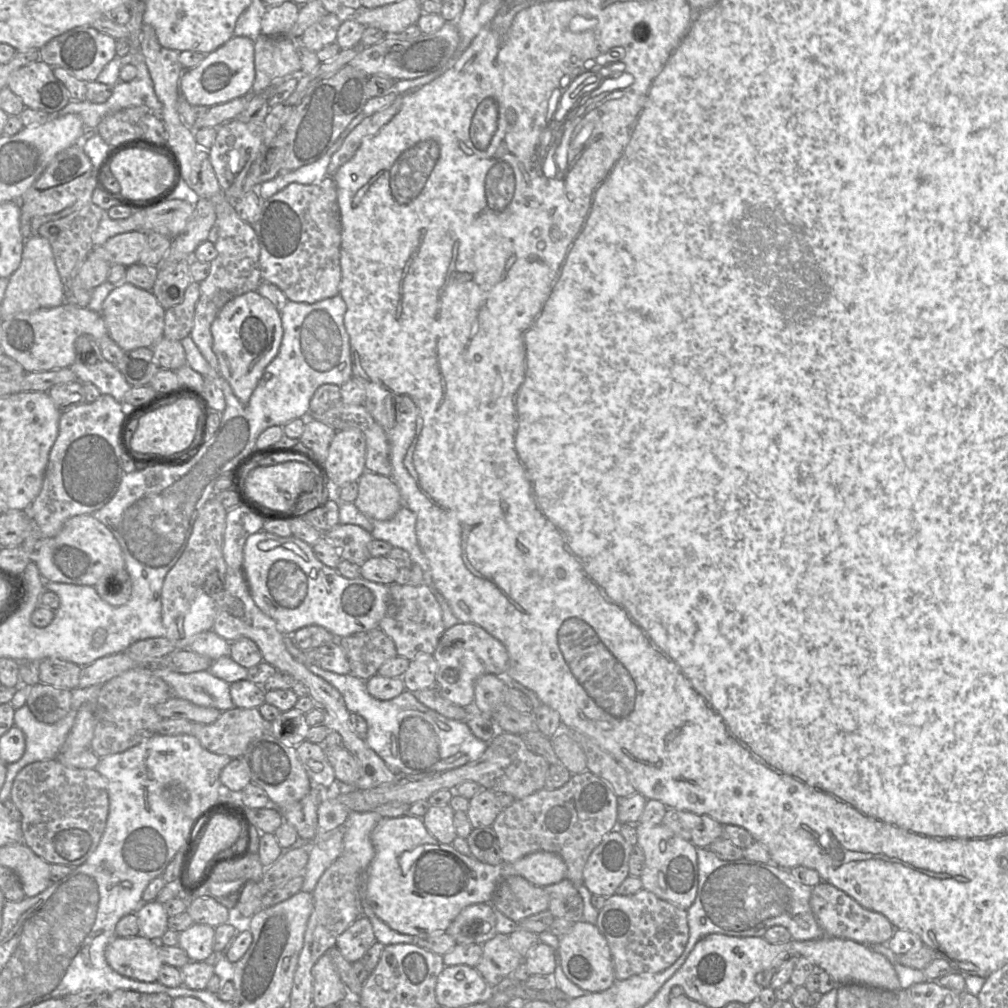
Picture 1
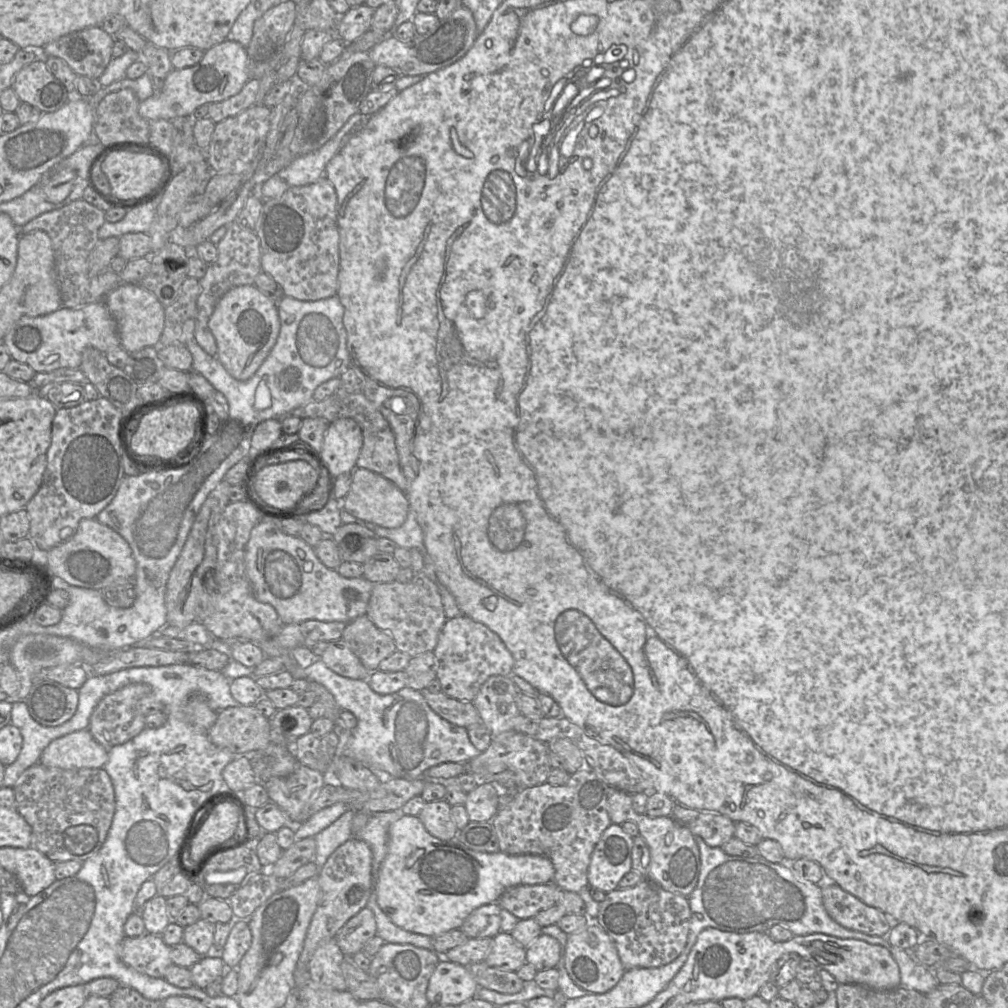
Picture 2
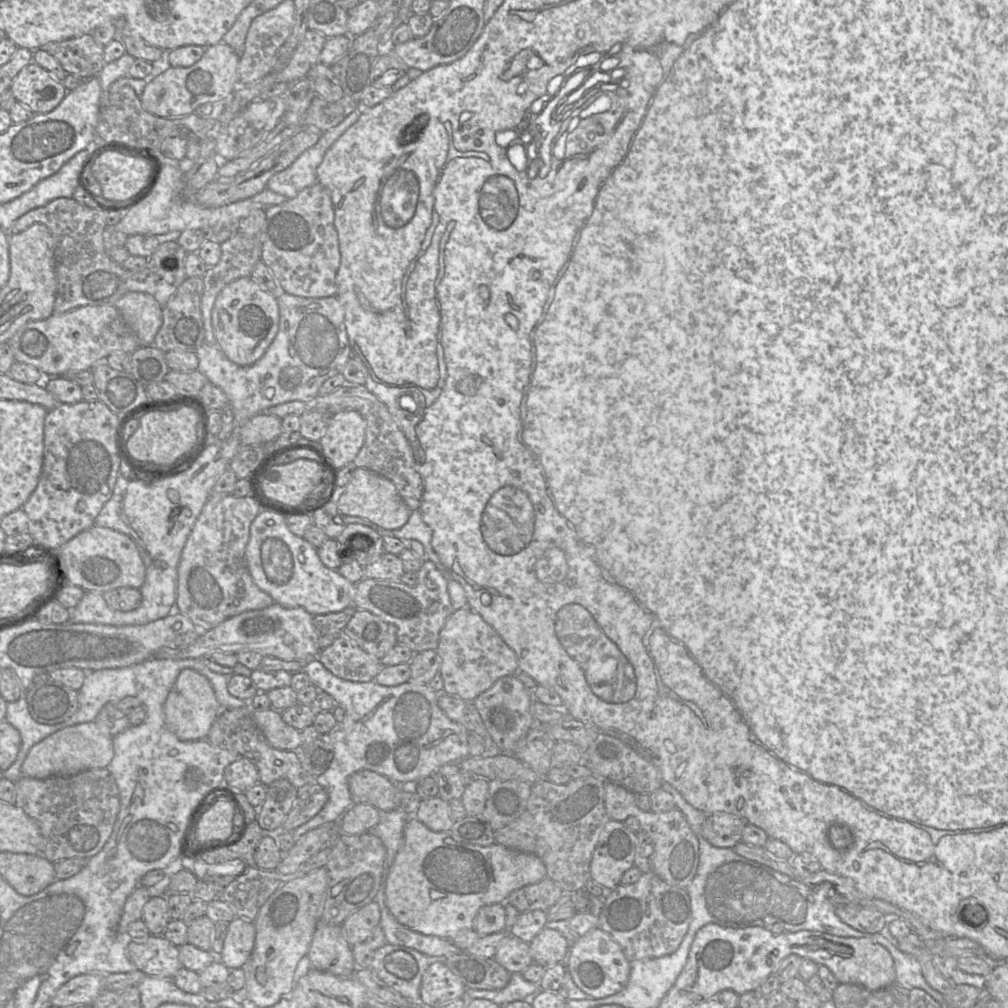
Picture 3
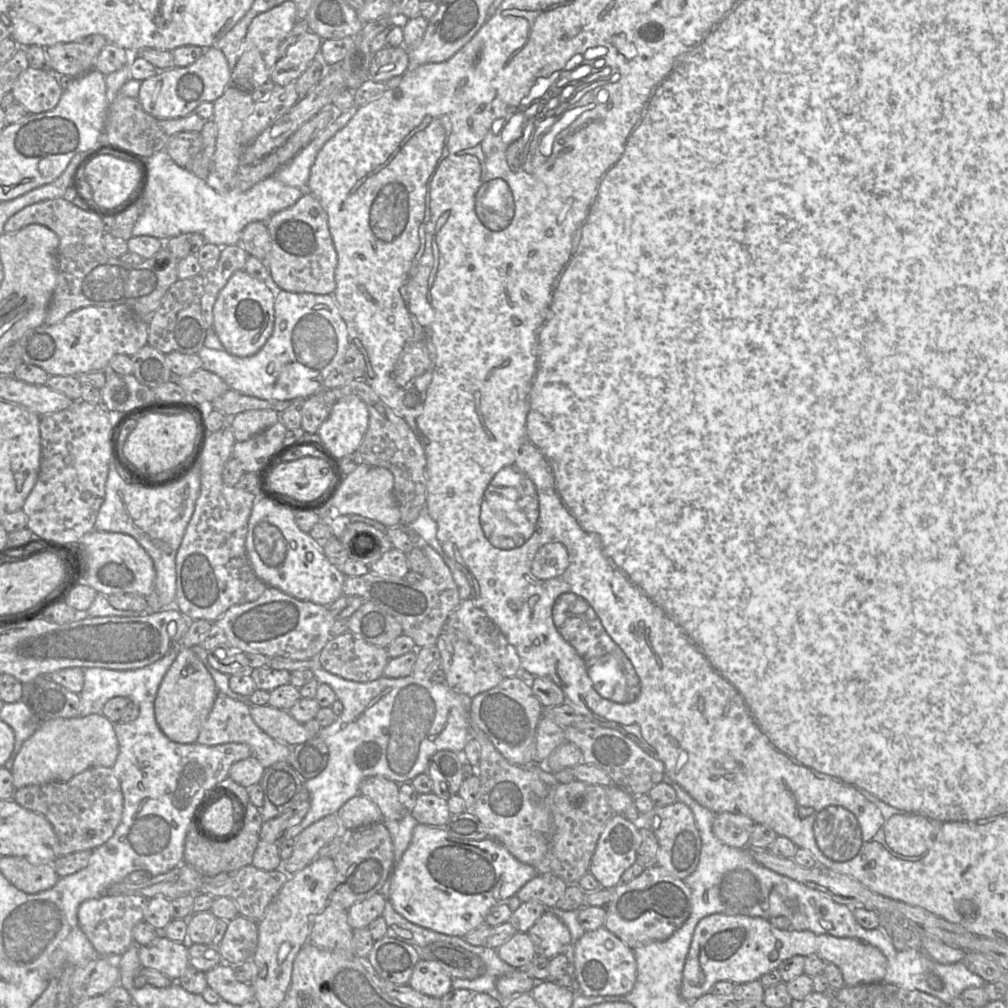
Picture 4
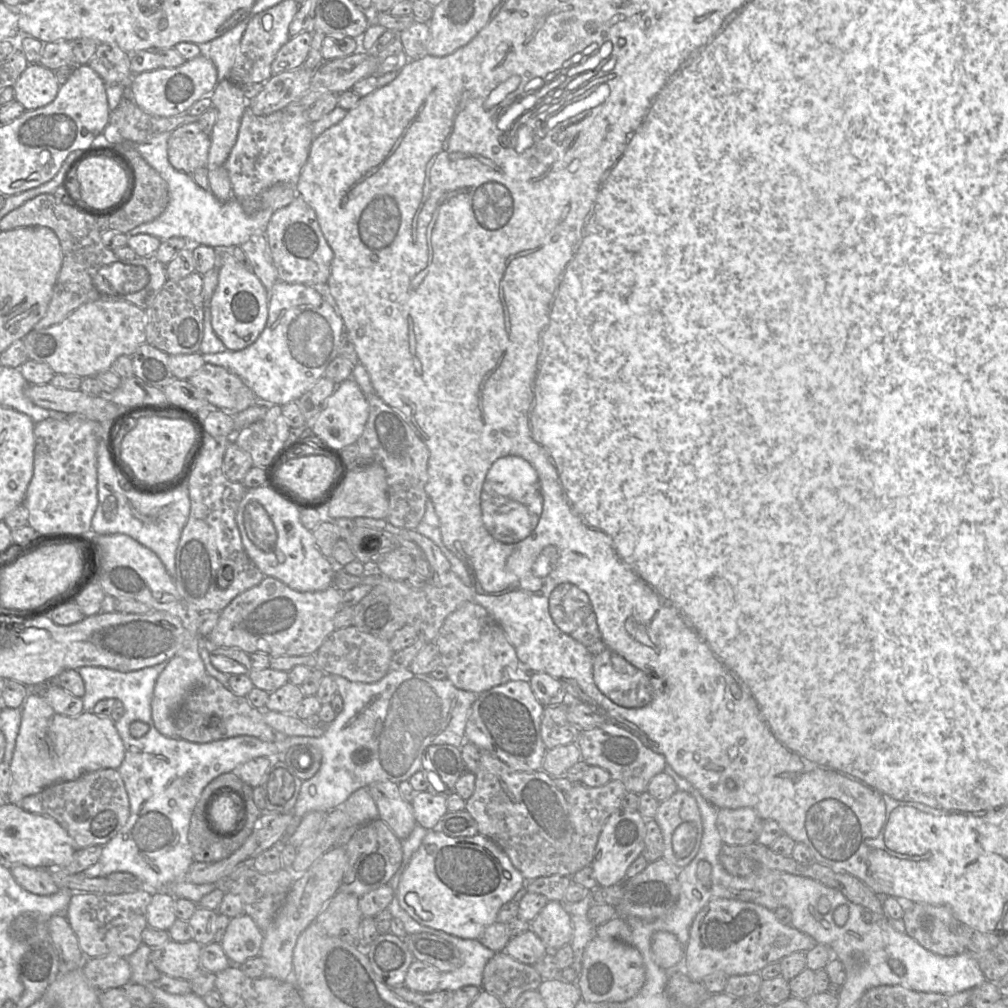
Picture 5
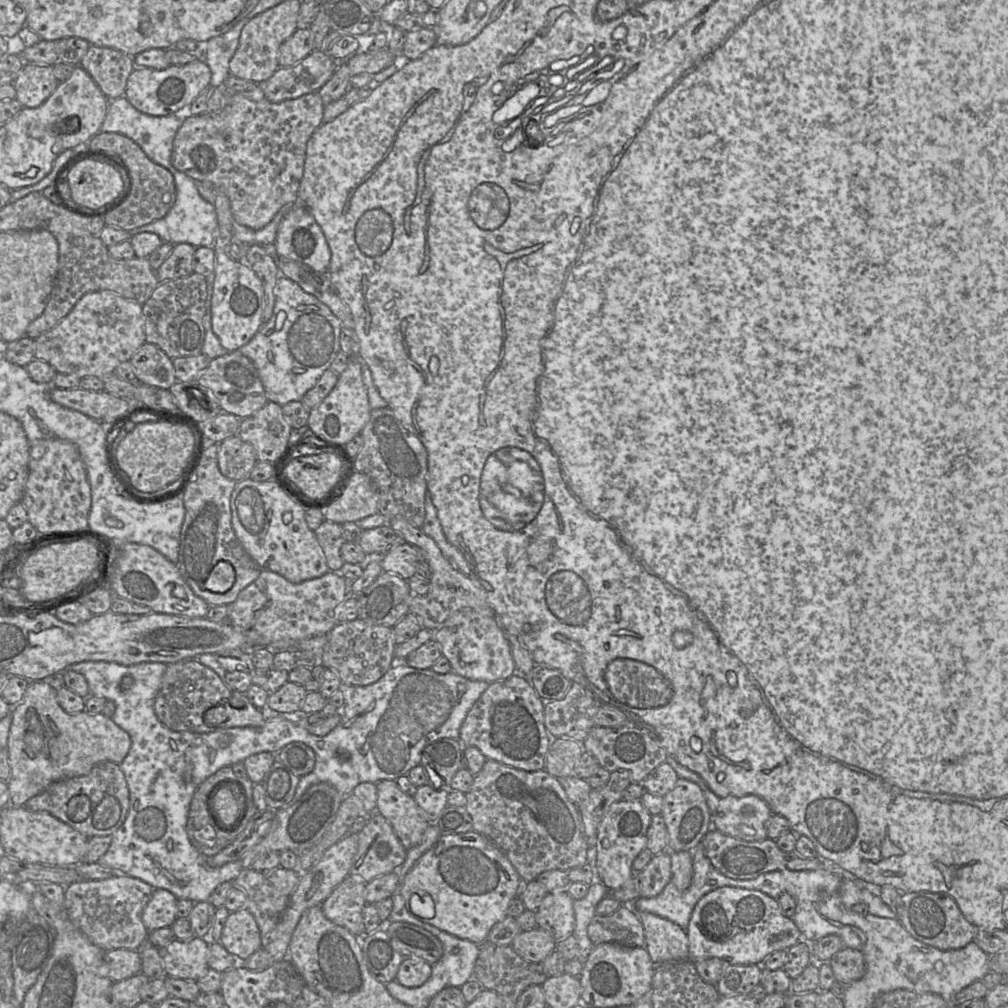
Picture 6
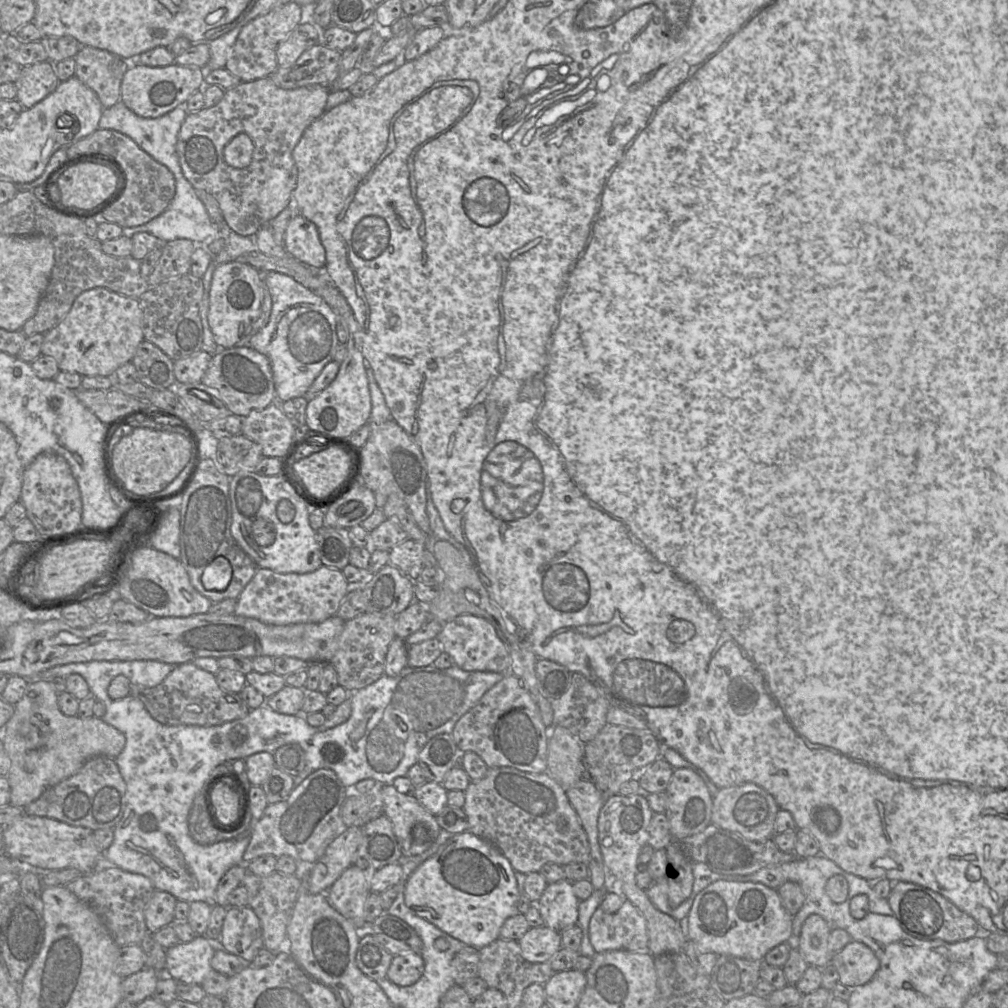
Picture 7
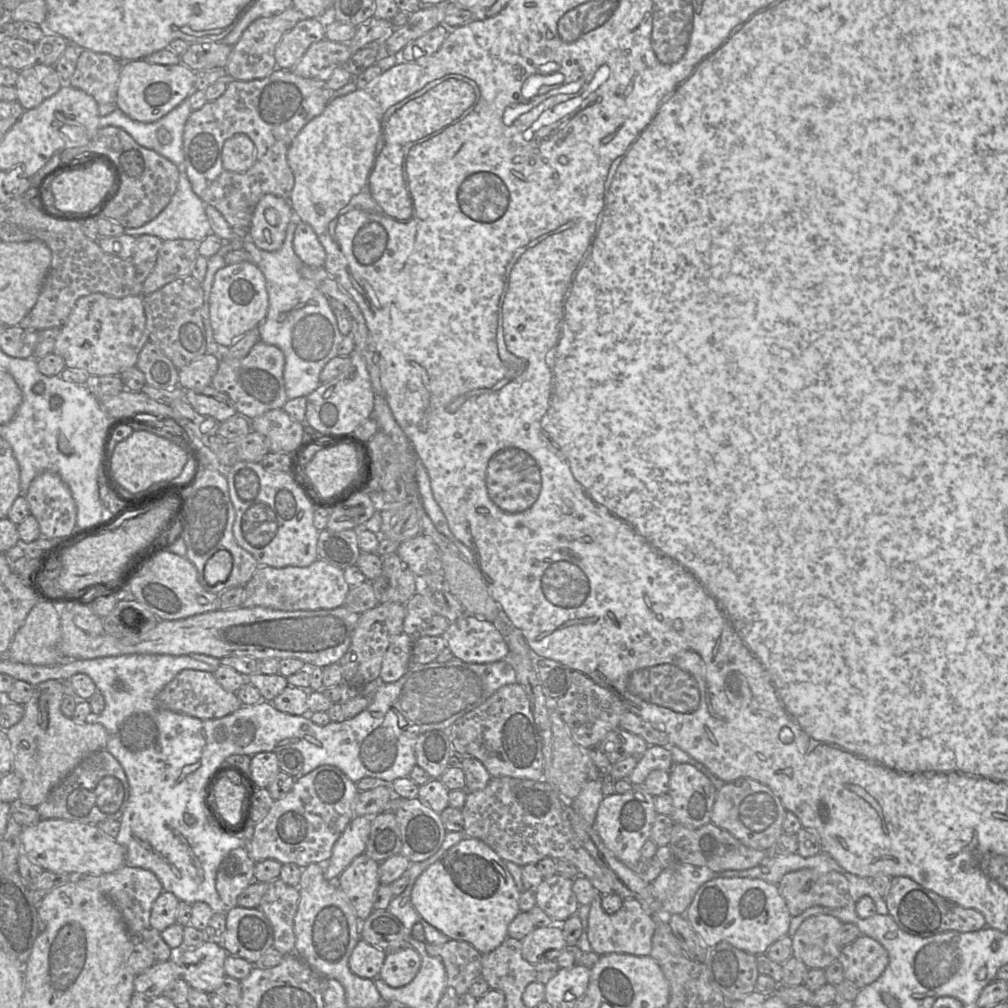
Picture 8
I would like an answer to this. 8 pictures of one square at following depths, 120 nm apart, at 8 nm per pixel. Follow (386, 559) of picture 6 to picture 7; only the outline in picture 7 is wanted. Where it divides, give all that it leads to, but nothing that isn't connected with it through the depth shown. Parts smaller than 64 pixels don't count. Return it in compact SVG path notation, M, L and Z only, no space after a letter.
M406 539L389 551L389 563L411 580L420 580L420 574L424 568L425 549L426 545L424 543Z

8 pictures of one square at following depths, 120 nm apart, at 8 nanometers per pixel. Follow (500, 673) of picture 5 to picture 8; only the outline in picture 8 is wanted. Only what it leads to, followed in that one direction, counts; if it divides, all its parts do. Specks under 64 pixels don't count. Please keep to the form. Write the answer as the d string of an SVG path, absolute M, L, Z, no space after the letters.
M465 614L442 635L453 655L467 663L487 664L508 658L509 648L490 621Z

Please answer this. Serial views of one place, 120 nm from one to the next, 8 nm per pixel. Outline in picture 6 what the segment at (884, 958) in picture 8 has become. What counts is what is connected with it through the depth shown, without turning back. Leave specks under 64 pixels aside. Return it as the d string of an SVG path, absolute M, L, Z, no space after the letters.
M844 947L829 961L836 980L849 985L860 980L866 972L866 964L861 951Z

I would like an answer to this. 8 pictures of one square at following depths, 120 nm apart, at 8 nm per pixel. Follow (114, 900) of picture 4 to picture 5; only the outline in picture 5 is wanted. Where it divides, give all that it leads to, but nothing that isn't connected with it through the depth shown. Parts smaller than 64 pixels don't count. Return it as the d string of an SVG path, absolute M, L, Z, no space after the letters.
M143 889L130 893L74 893L70 899L67 920L86 958L108 954L127 958L143 943L142 932L148 926L147 907L152 895Z

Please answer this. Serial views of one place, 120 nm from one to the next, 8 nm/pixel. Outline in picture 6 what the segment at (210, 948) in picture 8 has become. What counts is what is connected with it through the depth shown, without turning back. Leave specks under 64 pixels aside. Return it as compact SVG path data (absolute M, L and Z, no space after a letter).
M194 936L191 940L174 939L167 946L159 948L166 976L198 981L209 970L208 938Z

